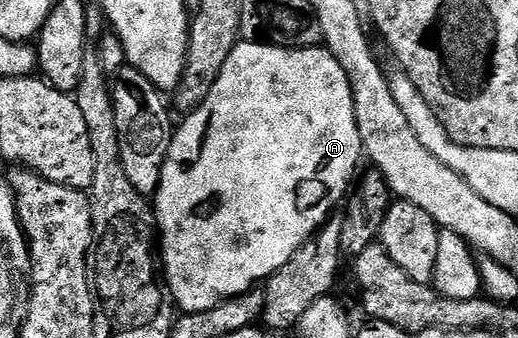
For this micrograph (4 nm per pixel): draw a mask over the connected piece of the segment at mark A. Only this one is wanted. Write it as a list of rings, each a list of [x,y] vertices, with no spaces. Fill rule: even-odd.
[[[241,40],[234,51],[230,51],[230,59],[226,59],[210,95],[206,95],[199,107],[193,109],[183,120],[173,132],[164,166],[160,169],[160,185],[154,194],[154,212],[158,241],[162,246],[162,273],[168,282],[168,288],[172,290],[173,302],[184,313],[201,313],[257,288],[269,277],[273,277],[282,266],[290,263],[294,251],[301,249],[312,238],[312,234],[333,216],[332,208],[340,200],[340,204],[345,200],[350,189],[348,180],[357,176],[356,164],[362,161],[362,150],[358,123],[354,119],[354,99],[350,83],[346,79],[346,71],[338,67],[338,59],[334,59],[334,55],[330,55],[323,47],[286,49],[279,45]]]

